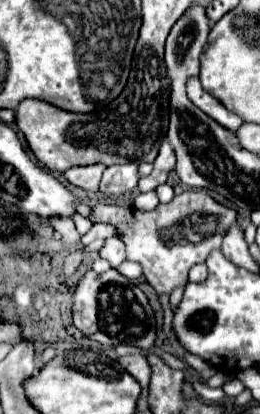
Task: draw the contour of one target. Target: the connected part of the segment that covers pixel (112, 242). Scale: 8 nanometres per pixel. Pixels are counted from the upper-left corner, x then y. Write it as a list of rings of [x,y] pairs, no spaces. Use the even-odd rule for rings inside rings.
[[[110,237],[106,239],[104,247],[100,249],[100,257],[110,261],[110,265],[116,269],[124,259],[126,259],[126,249],[124,249],[124,243],[118,239],[118,237]]]

